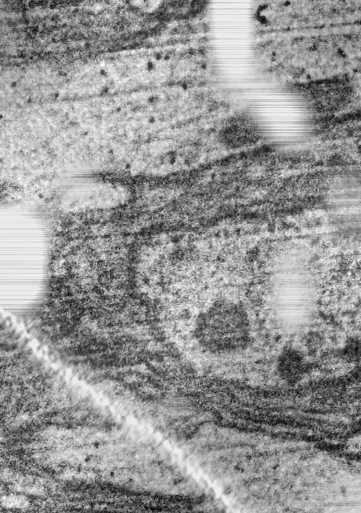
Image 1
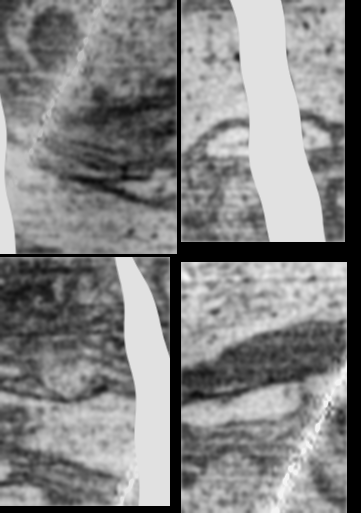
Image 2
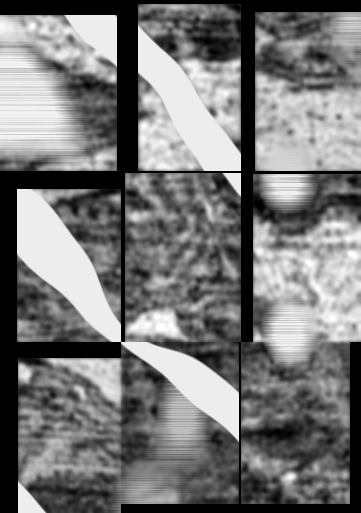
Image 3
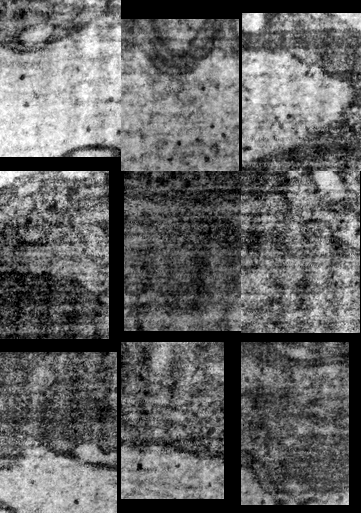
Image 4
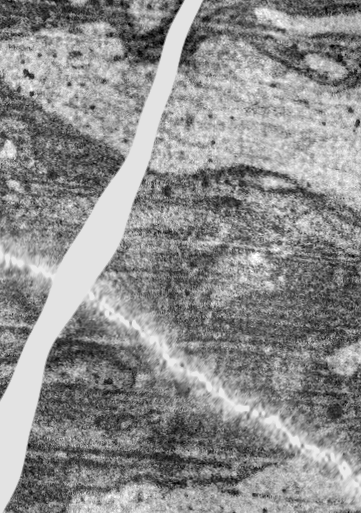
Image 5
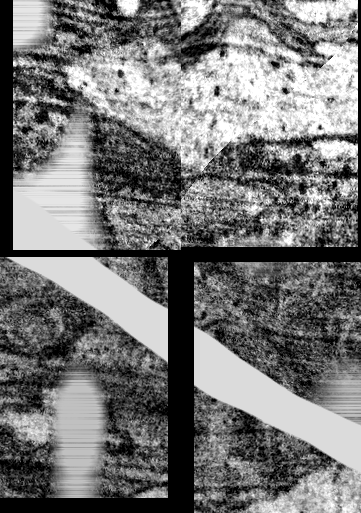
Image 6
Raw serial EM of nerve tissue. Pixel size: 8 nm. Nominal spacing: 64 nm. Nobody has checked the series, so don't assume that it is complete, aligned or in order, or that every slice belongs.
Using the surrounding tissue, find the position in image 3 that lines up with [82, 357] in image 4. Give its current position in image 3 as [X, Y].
[124, 400]

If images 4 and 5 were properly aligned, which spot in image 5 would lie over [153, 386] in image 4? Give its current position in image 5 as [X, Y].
[168, 410]

